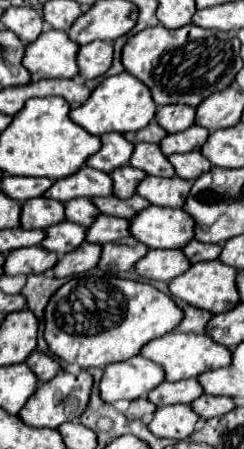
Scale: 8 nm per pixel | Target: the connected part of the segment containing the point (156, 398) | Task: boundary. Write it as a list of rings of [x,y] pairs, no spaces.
[[[197,378],[181,380],[181,382],[163,382],[155,390],[147,394],[147,398],[155,406],[169,406],[169,404],[191,404],[203,394],[203,388]]]

